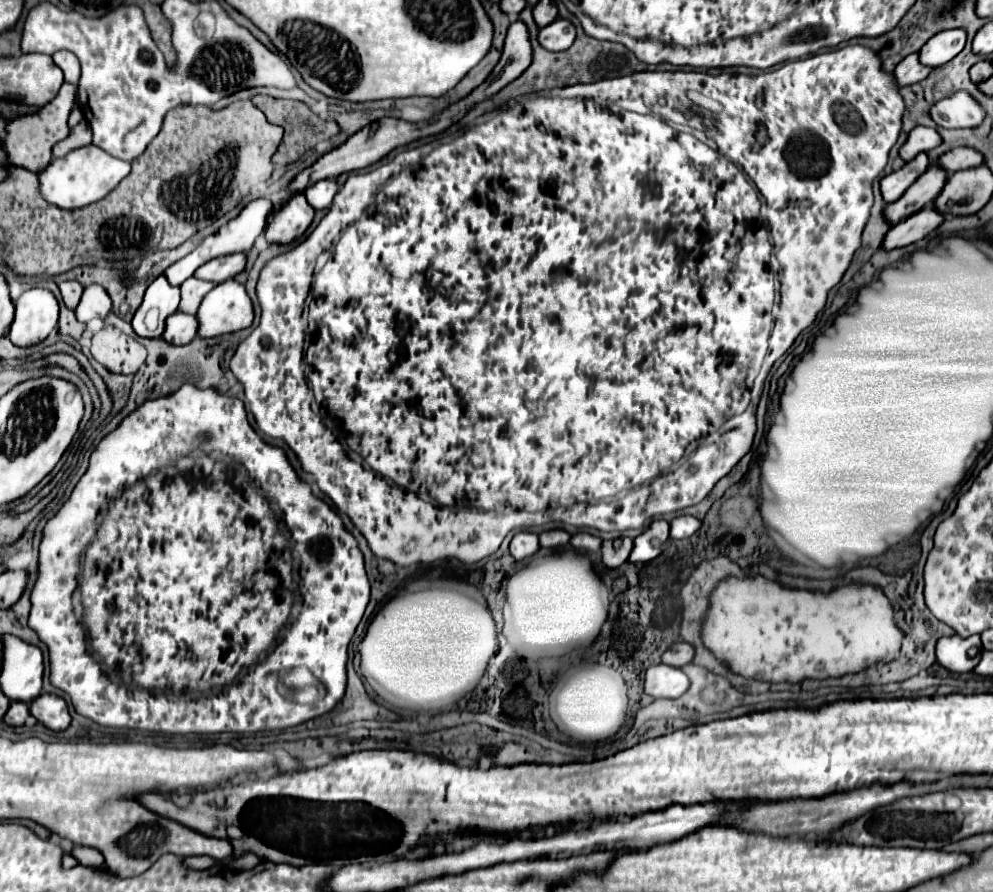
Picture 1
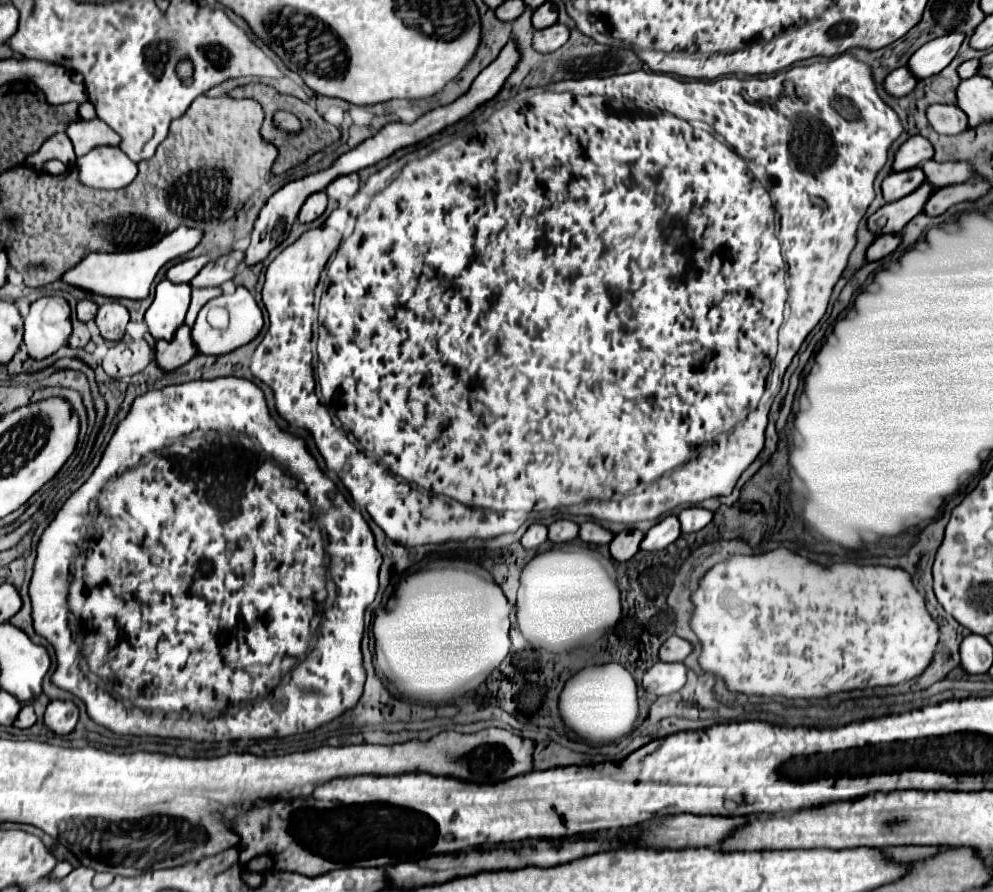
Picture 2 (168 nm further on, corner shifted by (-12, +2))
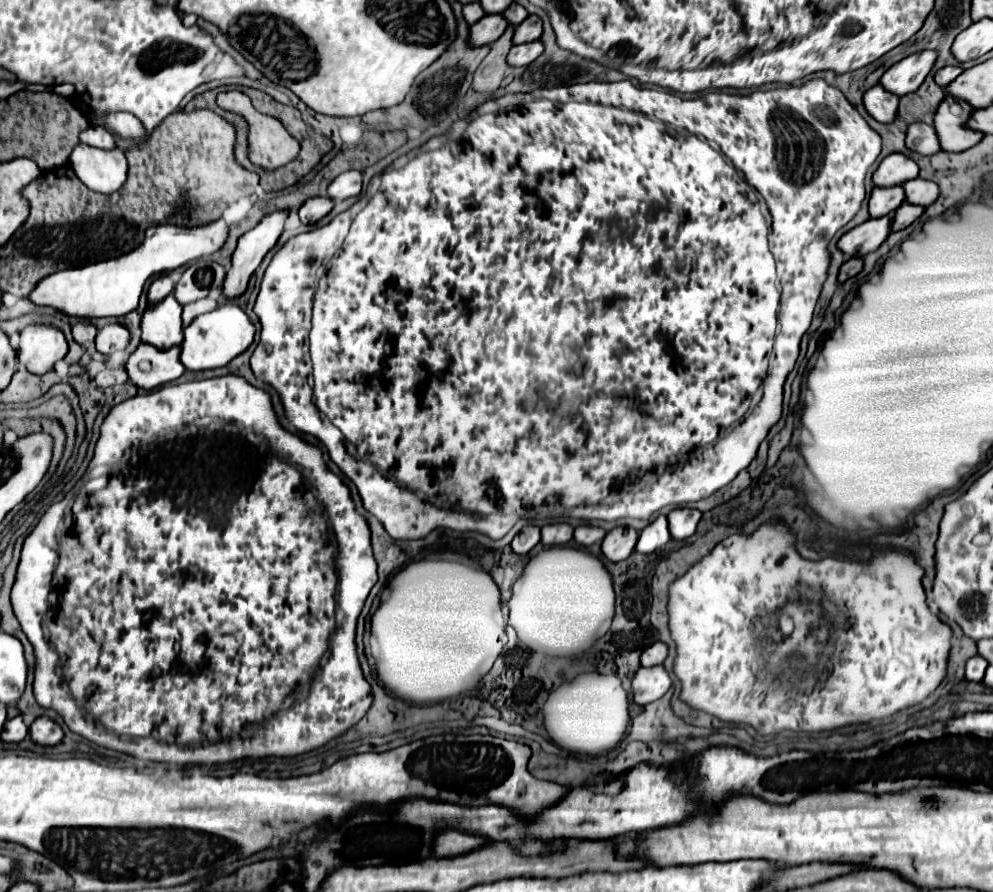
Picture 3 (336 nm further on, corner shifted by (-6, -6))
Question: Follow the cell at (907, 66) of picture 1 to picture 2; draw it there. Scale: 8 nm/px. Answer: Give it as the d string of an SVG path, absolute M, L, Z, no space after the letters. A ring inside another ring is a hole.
M903 66L903 68L893 70L893 72L885 78L883 90L885 90L889 96L893 96L893 98L901 98L901 96L909 94L909 92L915 88L915 84L917 84L917 80L915 80L913 74L907 72L907 68Z

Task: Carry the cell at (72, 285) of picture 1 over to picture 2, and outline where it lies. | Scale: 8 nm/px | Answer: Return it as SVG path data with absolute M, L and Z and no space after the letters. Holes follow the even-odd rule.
M85 298L85 300L81 300L81 302L77 304L77 318L79 318L81 322L93 320L95 314L97 314L97 304L95 304L95 302L91 302L91 300Z

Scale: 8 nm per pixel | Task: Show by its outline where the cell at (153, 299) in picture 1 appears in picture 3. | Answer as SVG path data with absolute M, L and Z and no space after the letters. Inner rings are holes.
M173 294L165 296L155 304L149 304L141 320L141 340L159 350L167 350L171 346L181 344L181 308L183 306L175 300Z

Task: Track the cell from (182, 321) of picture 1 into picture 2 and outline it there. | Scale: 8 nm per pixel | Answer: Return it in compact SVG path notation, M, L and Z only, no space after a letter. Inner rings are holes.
M181 326L171 342L159 340L155 342L155 358L157 358L157 366L165 372L173 372L179 366L183 366L185 362L189 362L193 356L197 354L197 350L193 350L193 342L191 342L191 328L189 326Z

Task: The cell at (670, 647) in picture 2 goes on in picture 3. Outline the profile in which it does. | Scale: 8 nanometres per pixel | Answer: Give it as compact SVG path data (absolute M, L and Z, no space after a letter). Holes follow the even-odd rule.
M655 642L653 646L649 646L643 654L641 654L641 666L651 668L651 666L659 666L663 664L663 660L667 658L667 646L663 642Z

